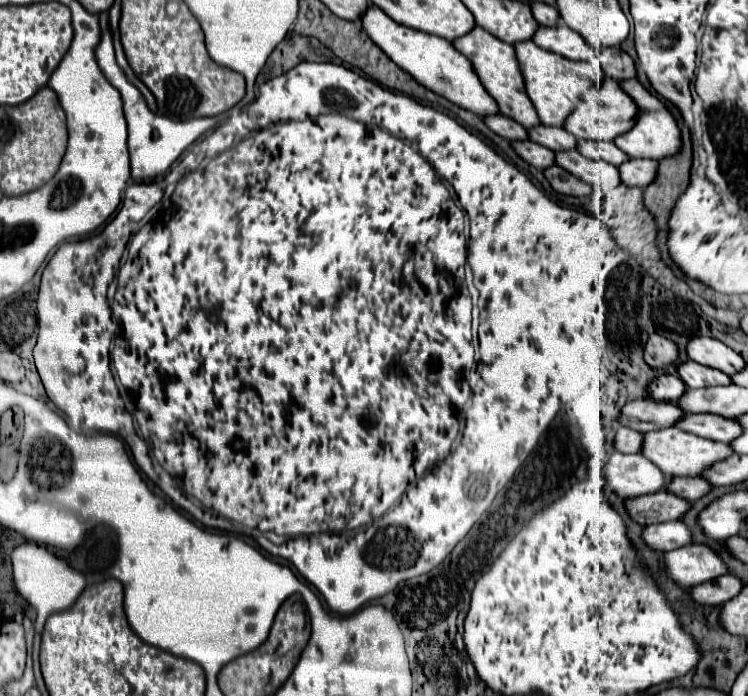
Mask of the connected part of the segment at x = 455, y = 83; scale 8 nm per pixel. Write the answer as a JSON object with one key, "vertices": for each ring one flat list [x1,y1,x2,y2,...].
{"vertices":[[370,4,370,8,362,16,362,26,368,32,368,36,388,54,388,58,392,58,394,64,400,64,400,68,404,68,404,72,408,72,418,84,424,84,428,90,436,92,438,96,444,96,452,104,480,118,486,118,490,114,500,114,496,100,486,92,480,78,476,76,472,62,464,54,460,54,452,42,434,34,426,34,396,24,374,4]]}

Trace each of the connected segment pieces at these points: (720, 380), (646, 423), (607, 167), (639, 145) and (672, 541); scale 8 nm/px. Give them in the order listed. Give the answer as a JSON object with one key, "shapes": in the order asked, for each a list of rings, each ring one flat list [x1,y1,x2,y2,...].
{"shapes":[[[684,362,678,366,678,374,684,380,684,384,688,388,704,388,704,386,724,386,730,384,732,378,726,376,720,370,708,368,708,366,700,366,698,362]],[[638,398,628,402,622,408,620,424,640,430,640,432,652,432,660,428,670,428,678,420,682,420,686,412,678,408,674,402,658,402,652,398]],[[578,150,556,152,556,164,590,186,606,186,606,190,610,190,610,188,616,188,622,184,620,172,616,166,602,162,602,160,600,162,590,160,584,154,580,154]],[[622,80,620,86,636,100,638,104,638,116,636,116,636,124,630,132,626,132,624,136,618,136,614,140,614,144,626,152,632,158,650,158,650,160,662,160,664,156,672,156,672,152,680,152,680,144,682,144,682,132,678,128,676,118,672,116,672,112,666,108,666,104,652,94,648,88,644,88,638,80]],[[682,520,646,526,642,538,652,550,658,550,658,552,668,552,668,550,676,550,682,546,694,544,692,530]]]}

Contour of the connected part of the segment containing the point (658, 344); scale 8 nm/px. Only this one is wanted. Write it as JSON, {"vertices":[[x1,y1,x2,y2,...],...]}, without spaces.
{"vertices":[[652,334,644,346,644,360,652,368,666,368,678,360,678,346,660,334]]}

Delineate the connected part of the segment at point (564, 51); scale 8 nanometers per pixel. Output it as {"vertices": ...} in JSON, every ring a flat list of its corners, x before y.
{"vertices":[[558,24,554,28,540,26,536,36,532,38,540,48,554,52,568,60,592,60,596,58,596,50,572,28,566,24]]}

